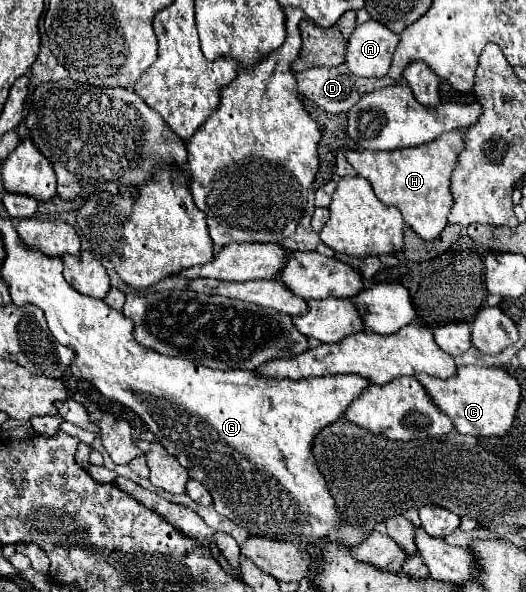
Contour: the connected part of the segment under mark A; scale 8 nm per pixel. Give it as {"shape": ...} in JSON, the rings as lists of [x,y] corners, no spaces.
{"shape":[[[370,20],[356,26],[346,46],[346,66],[354,76],[382,78],[386,76],[392,52],[398,46],[398,36],[386,26]]]}

